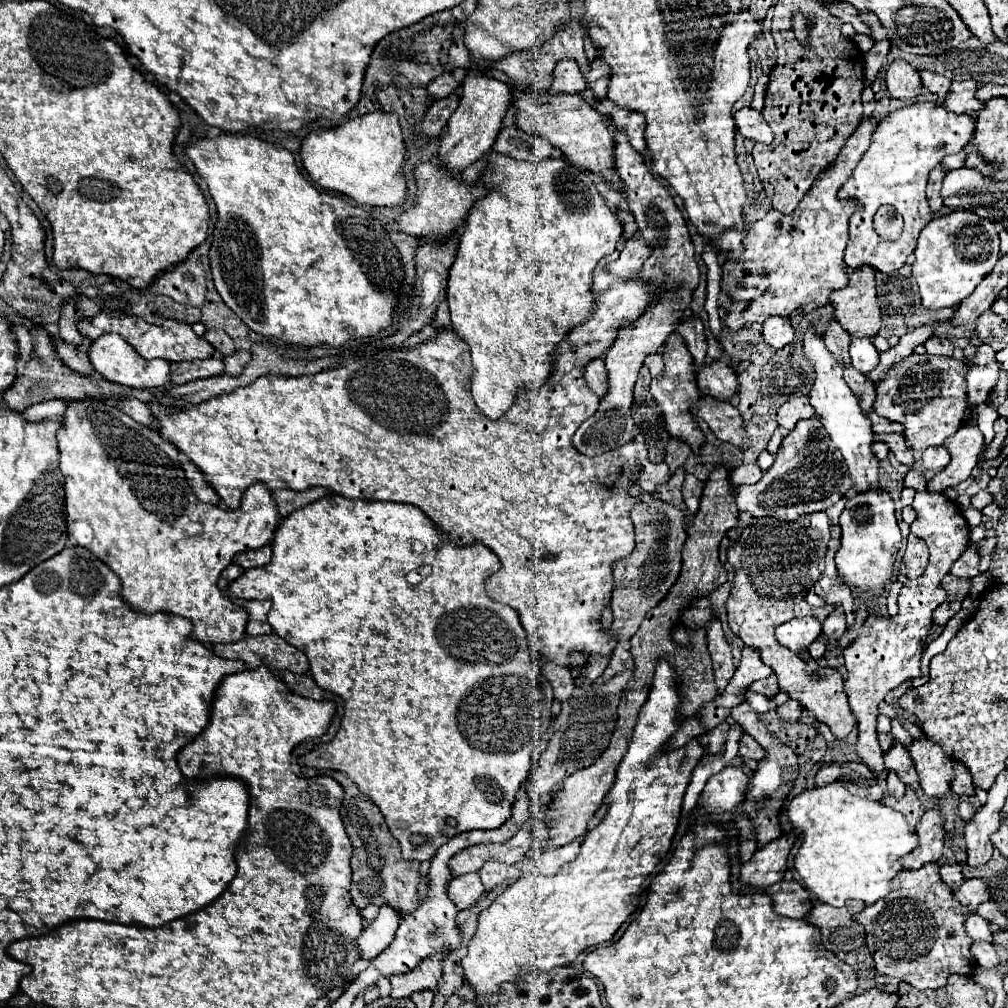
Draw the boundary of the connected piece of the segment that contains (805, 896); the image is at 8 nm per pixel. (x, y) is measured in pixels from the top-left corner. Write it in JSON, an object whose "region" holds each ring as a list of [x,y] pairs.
{"region":[[[766,890],[772,900],[774,900],[774,910],[780,916],[786,918],[804,918],[810,910],[812,910],[812,898],[806,890],[798,890],[798,892],[774,892],[774,890]]]}

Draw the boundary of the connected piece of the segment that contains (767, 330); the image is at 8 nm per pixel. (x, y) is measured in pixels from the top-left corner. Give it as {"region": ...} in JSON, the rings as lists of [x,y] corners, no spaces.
{"region":[[[774,316],[764,322],[762,336],[764,336],[766,344],[770,344],[774,350],[782,350],[784,346],[788,346],[794,340],[794,328],[790,326],[788,318]]]}

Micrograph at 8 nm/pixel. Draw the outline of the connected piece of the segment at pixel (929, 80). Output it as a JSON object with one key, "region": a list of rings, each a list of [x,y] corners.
{"region":[[[922,70],[920,72],[920,78],[922,78],[922,84],[928,92],[936,94],[940,100],[946,98],[946,94],[950,92],[950,80],[946,76],[940,76],[940,74],[934,74],[934,72],[928,72],[928,70]]]}

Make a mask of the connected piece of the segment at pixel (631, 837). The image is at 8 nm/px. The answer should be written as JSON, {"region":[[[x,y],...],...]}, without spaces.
{"region":[[[658,662],[654,686],[646,704],[640,710],[628,752],[618,766],[616,782],[608,792],[610,804],[606,818],[586,834],[586,840],[580,846],[576,860],[560,868],[558,874],[522,876],[518,882],[508,886],[506,892],[500,894],[490,908],[480,912],[478,930],[468,944],[468,954],[460,962],[464,970],[464,982],[476,992],[476,996],[496,994],[500,990],[500,984],[518,982],[528,972],[548,972],[556,966],[572,964],[576,956],[582,954],[586,948],[610,942],[616,930],[640,906],[640,898],[644,892],[642,886],[646,878],[664,860],[672,846],[672,838],[676,834],[676,826],[682,812],[684,792],[688,788],[694,766],[704,754],[704,748],[698,744],[698,740],[692,740],[674,752],[664,750],[666,742],[680,726],[678,706],[680,694],[674,686],[674,670],[670,670],[670,664],[666,662]]]}

